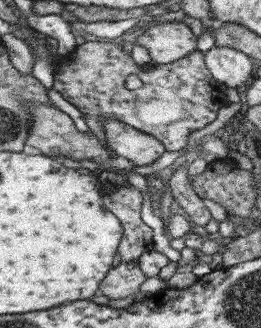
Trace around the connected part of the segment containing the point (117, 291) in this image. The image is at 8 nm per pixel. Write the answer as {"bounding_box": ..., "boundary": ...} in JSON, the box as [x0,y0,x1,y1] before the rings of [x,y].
{"bounding_box":[97,260,146,299],"boundary":[[[136,260],[130,262],[120,261],[100,281],[97,290],[109,299],[124,298],[130,296],[130,294],[136,294],[138,286],[145,278],[146,276],[140,272]]]}

